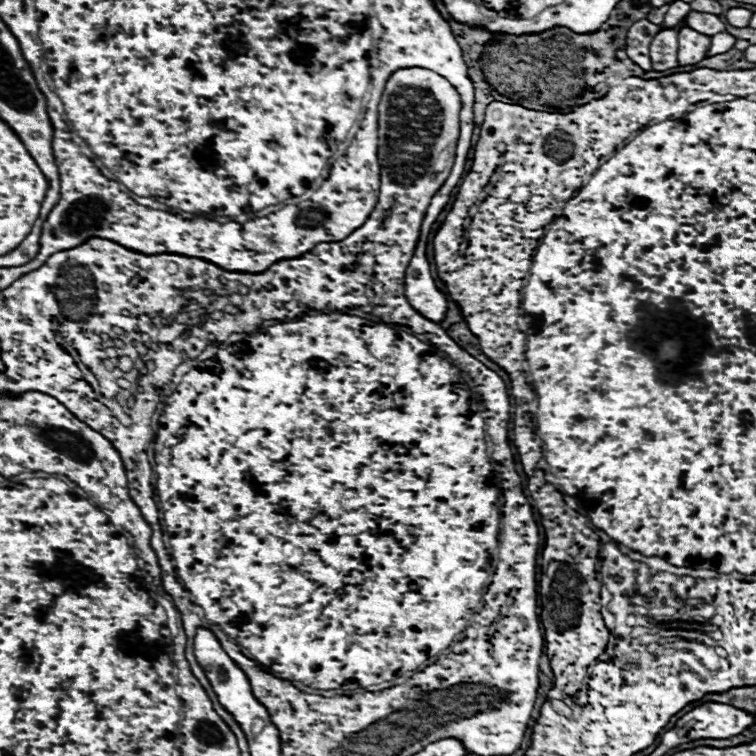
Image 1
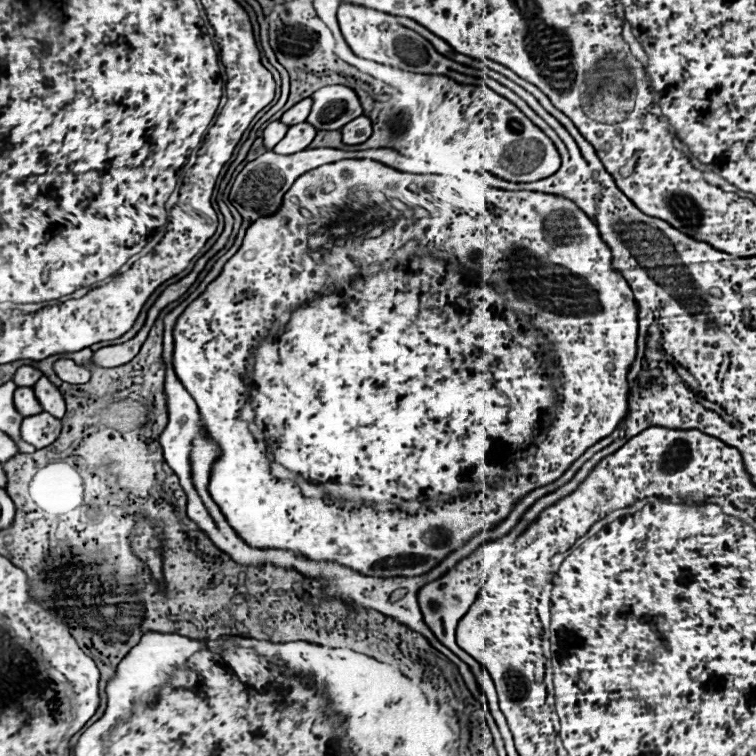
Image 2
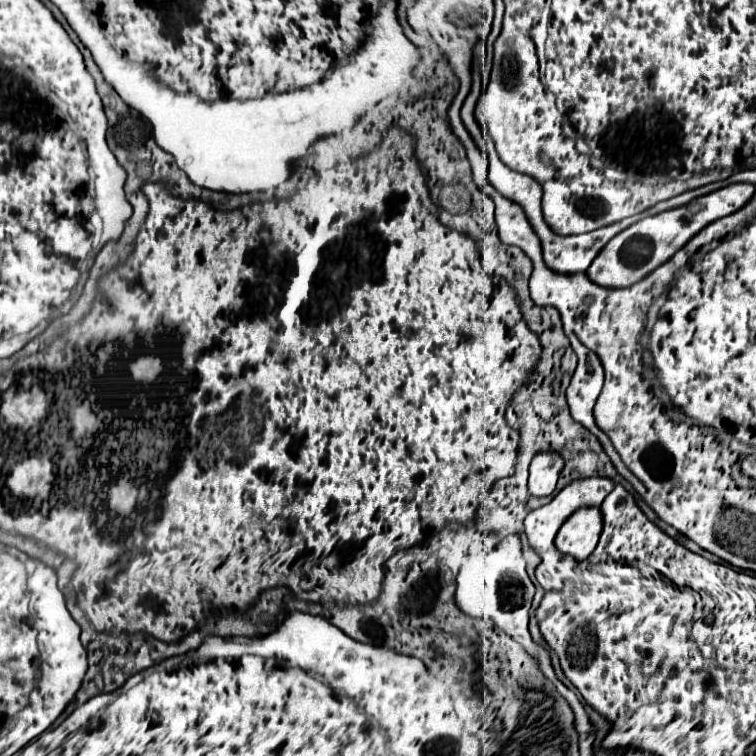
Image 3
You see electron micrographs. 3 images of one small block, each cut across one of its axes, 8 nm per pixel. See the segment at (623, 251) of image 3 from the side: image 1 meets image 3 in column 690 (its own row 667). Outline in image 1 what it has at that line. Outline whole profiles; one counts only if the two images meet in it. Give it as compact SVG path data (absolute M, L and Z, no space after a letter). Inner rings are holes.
M200 628L194 636L194 656L198 660L198 664L204 668L206 672L206 678L210 680L210 686L214 690L214 694L218 696L218 702L224 706L226 712L230 712L234 716L234 720L240 724L242 732L246 734L248 738L248 744L250 748L278 748L278 736L274 736L274 724L270 722L268 718L268 712L266 708L252 696L252 690L250 690L250 682L246 678L246 674L228 658L228 654L222 650L220 642L216 640L216 636L206 630L206 628ZM256 722L264 722L264 728L260 732L254 732L254 724Z

